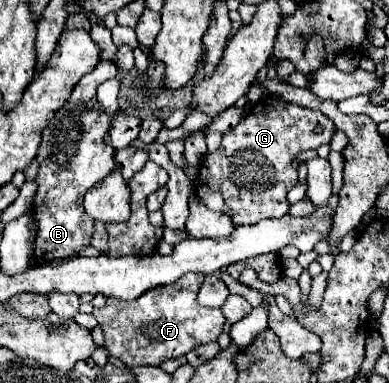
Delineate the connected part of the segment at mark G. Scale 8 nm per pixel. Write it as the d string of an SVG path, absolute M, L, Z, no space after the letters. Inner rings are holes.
M267 96L258 101L233 130L229 130L229 132L223 134L223 142L221 142L221 146L219 146L213 154L207 154L207 156L205 156L203 164L199 166L199 174L197 174L197 178L195 178L195 194L197 194L197 198L199 198L209 210L221 210L221 212L229 214L231 220L233 220L233 224L255 224L255 222L259 222L259 220L263 220L263 218L279 218L279 216L285 216L285 214L289 212L287 192L297 184L297 170L293 170L293 166L291 166L293 156L295 156L297 152L311 150L311 148L317 148L317 146L321 146L321 144L329 144L331 138L333 138L333 132L335 132L335 124L333 124L331 118L327 118L323 112L311 110L311 108L303 108L303 106L285 102L285 100L280 100L274 96ZM315 126L321 126L321 128L323 128L323 134L315 134L315 132L313 132ZM231 192L259 192L259 194L257 194L257 196L241 196L241 194L239 194L239 196L231 196Z

